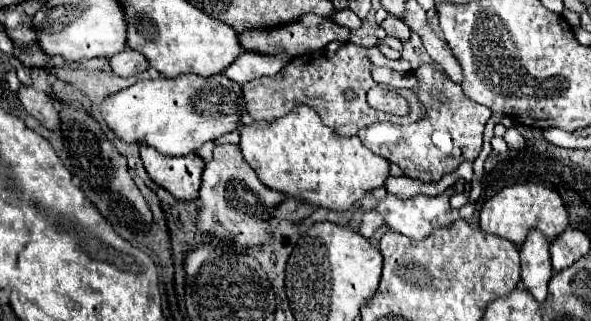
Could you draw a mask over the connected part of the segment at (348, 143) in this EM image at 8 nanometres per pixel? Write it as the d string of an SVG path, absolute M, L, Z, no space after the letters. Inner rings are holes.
M297 106L291 114L275 120L267 128L241 126L239 148L259 180L293 196L305 204L327 210L353 210L357 202L375 188L383 188L389 178L389 162L367 150L357 136L341 138L327 128L309 106Z

